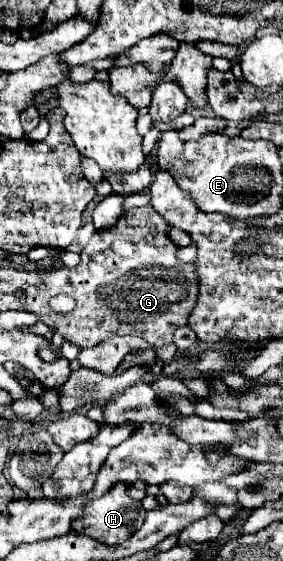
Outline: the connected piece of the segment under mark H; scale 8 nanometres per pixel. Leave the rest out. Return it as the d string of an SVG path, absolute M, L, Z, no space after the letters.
M119 481L105 495L89 501L85 505L83 515L77 521L73 521L73 531L81 533L81 535L89 535L105 545L121 545L131 537L133 531L137 531L141 527L143 519L145 519L145 509L141 505L135 507L135 505L127 503L127 485L123 481Z

